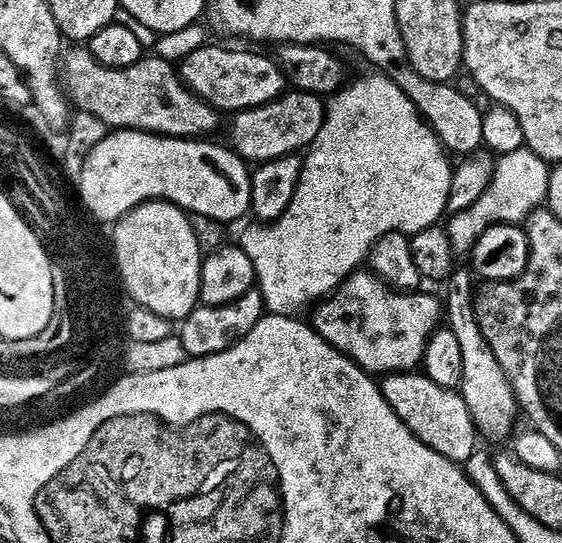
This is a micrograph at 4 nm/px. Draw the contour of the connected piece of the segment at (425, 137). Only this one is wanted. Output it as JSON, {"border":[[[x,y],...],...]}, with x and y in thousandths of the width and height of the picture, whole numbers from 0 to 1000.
{"border":[[[690,138],[649,140],[644,147],[623,153],[591,179],[582,199],[578,230],[564,250],[564,258],[548,274],[546,289],[541,293],[537,324],[532,328],[532,343],[525,350],[525,365],[514,376],[514,383],[500,398],[498,405],[480,411],[477,416],[457,416],[452,427],[443,427],[432,444],[432,455],[440,475],[457,499],[457,523],[464,547],[472,552],[473,569],[489,582],[512,582],[528,578],[534,567],[562,562],[593,543],[630,501],[637,499],[651,484],[653,473],[664,462],[664,453],[681,431],[698,427],[717,427],[722,431],[740,431],[756,420],[772,418],[785,396],[794,396],[799,379],[799,352],[806,341],[808,304],[799,302],[801,289],[794,274],[778,254],[776,243],[763,234],[747,206],[731,188],[731,180],[717,168],[703,149],[692,145]]]}

